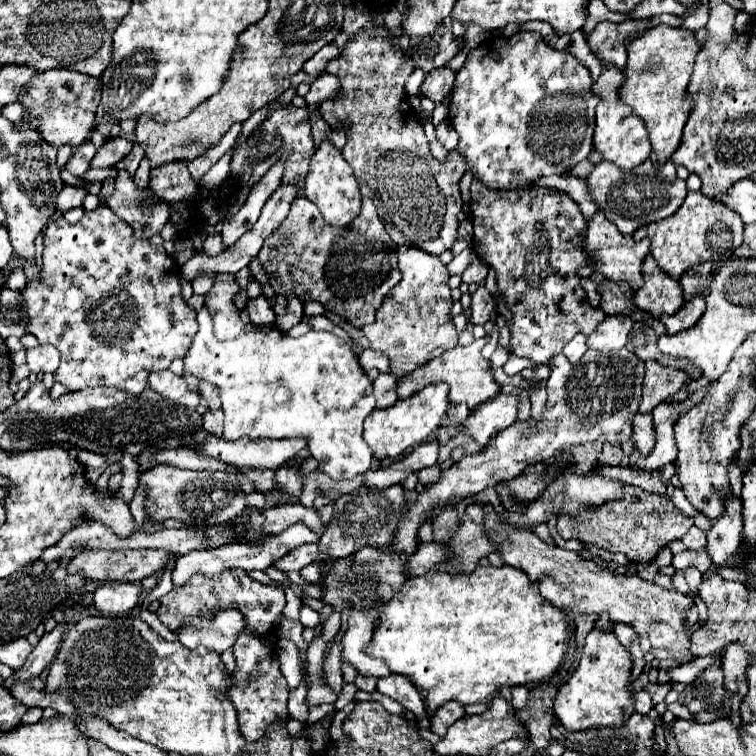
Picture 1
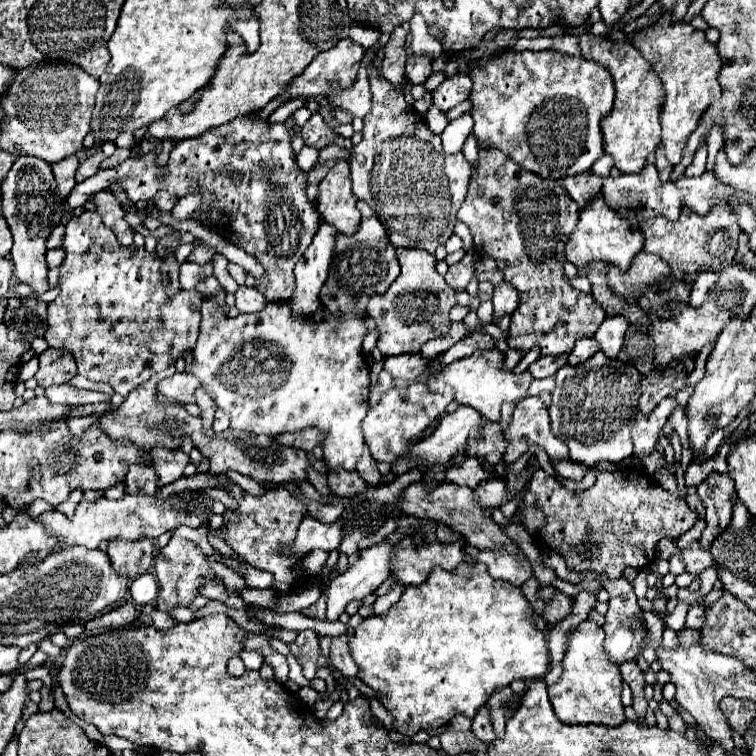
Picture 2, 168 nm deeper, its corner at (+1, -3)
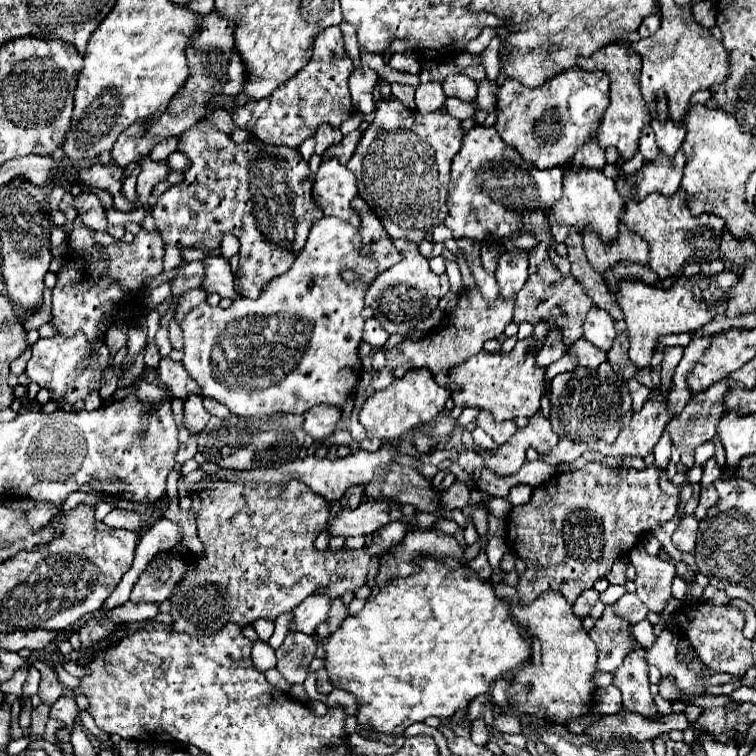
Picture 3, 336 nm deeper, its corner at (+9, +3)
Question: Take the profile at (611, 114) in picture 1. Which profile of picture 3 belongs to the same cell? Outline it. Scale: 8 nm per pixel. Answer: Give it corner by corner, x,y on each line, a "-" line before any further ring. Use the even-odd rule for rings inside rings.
613,43
595,53
595,63
599,69
603,69
609,75
611,81
611,103
603,115
603,121
597,129
597,141
605,149
609,145
619,149
619,155
625,159
631,159
637,153
637,141
645,125
651,123
651,118
644,113
643,97
639,87
639,71
641,71
641,55
631,49
631,43

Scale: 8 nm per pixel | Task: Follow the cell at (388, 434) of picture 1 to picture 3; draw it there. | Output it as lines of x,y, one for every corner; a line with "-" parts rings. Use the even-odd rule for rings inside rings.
411,369
401,379
395,379
389,387
375,391
359,411
359,423
365,427
367,437
381,441
395,441
401,435
413,431
415,427
431,423
443,409
445,401
451,397
449,389
435,383
429,369

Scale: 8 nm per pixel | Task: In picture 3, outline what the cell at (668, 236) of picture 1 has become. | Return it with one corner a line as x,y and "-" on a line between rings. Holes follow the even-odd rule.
679,189
673,197
663,197
661,193
653,193
645,197
645,201
635,203
629,201
627,209
621,217
621,221
639,237
643,237
649,243
649,267
657,273
657,277
663,281
667,277
673,277
681,271
681,267
689,261
705,263
719,257
719,245
725,223
719,217
713,217
711,213
703,213
699,217
693,217
689,213
689,207
685,207
685,191

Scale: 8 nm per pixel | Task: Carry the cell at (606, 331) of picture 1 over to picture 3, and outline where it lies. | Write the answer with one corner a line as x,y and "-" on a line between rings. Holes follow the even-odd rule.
591,307
583,321
583,339
599,347
601,351
609,351
615,339
615,321
599,307

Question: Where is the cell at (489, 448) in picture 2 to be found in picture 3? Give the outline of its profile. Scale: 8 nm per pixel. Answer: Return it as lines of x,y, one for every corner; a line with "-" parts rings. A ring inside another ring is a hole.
481,411
481,413
479,413
477,425
479,425
487,435
491,435
491,439
493,439
497,445
505,443
505,441
517,431
515,421
495,421
489,411

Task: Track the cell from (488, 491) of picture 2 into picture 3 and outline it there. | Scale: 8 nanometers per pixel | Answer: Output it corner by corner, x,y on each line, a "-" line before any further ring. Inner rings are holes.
455,481
447,491
441,491
439,499
445,509
463,509
469,501
469,489
463,481

